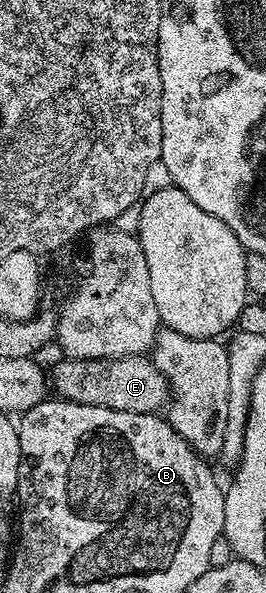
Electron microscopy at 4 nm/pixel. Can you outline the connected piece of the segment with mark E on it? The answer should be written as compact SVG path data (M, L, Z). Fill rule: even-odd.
M143 354L98 360L66 356L50 370L50 382L53 391L57 391L57 395L65 401L90 404L98 408L114 408L118 412L155 414L163 411L170 401L166 376L158 372L151 357Z

